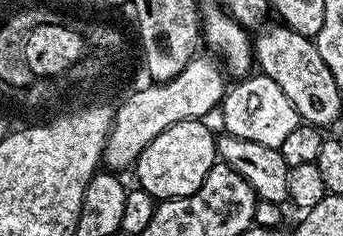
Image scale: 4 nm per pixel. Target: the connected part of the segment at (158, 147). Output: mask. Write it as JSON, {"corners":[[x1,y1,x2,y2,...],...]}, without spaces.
{"corners":[[191,118,166,128,162,136,154,136,154,140,146,144,146,148,134,163,135,185,139,189,150,192,157,200,181,198,198,192,198,188,202,188,202,180,206,180,210,168,218,161,216,156,217,135,212,134,208,124,207,121,199,118]]}

